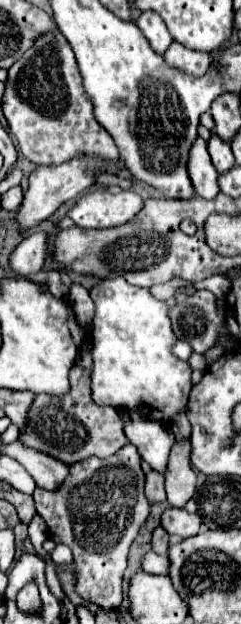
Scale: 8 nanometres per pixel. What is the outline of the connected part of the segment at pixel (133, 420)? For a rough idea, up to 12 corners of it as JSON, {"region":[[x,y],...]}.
{"region":[[120,410],[124,432],[152,470],[166,474],[174,432]]}

